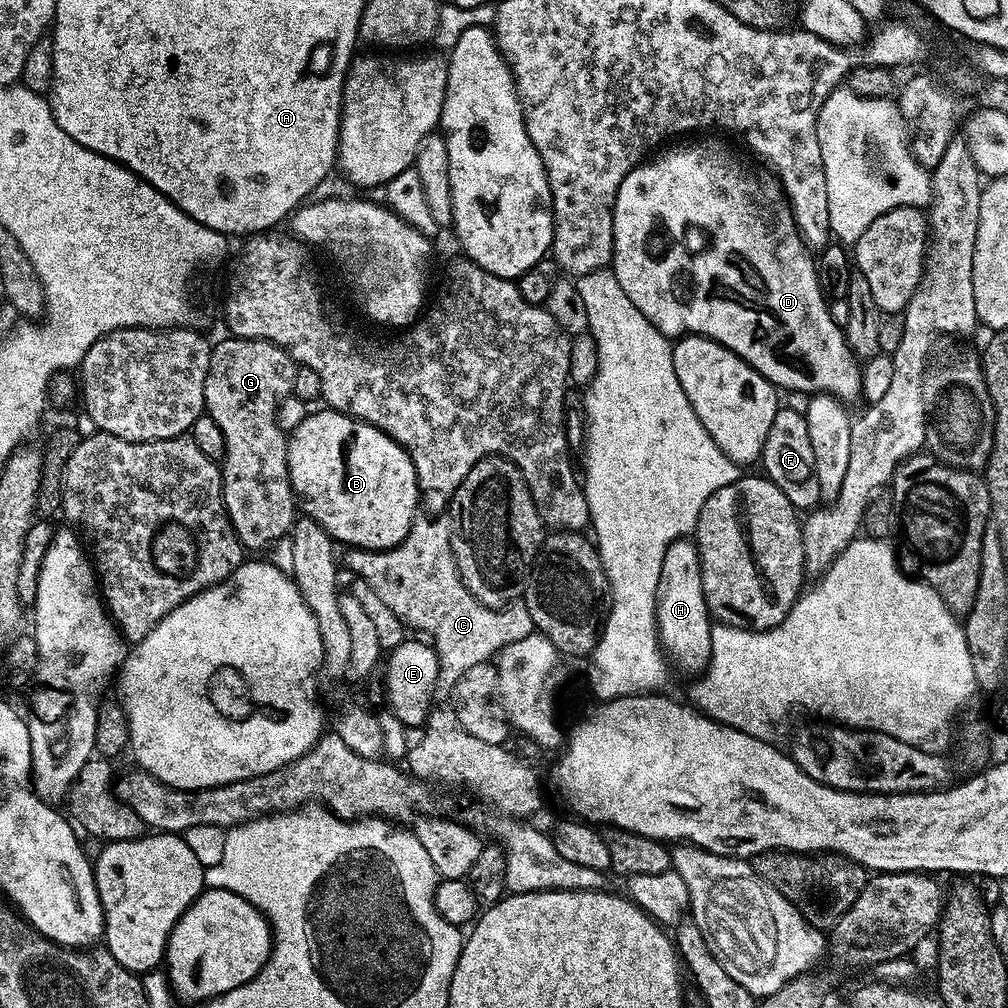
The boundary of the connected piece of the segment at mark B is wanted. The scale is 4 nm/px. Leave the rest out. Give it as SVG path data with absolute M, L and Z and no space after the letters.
M323 411L309 414L306 422L291 433L288 442L288 476L296 492L299 511L322 526L337 545L349 544L349 549L365 552L386 552L396 548L410 534L412 523L418 518L416 507L422 499L414 462L406 449L382 430L363 424L353 416Z

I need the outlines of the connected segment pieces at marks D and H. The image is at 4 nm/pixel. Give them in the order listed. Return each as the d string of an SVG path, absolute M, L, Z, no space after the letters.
M676 148L665 156L659 156L635 168L618 190L618 202L612 223L616 253L612 256L611 267L618 282L622 282L622 290L626 290L630 302L634 302L634 306L638 306L642 314L646 314L646 318L662 335L669 338L705 336L707 340L718 342L723 348L731 350L735 356L743 358L771 384L775 384L777 389L784 391L785 388L788 392L808 392L807 394L829 394L848 404L856 399L860 400L864 380L861 361L848 345L841 321L836 321L828 309L829 301L820 284L817 257L804 243L804 237L796 226L796 219L792 216L791 207L779 183L772 178L760 181L758 177L751 176L742 161L727 156L720 148Z
M678 539L666 550L657 586L656 620L660 627L661 645L674 664L676 659L678 667L688 672L703 673L712 663L714 620L704 597L700 549L691 539Z

